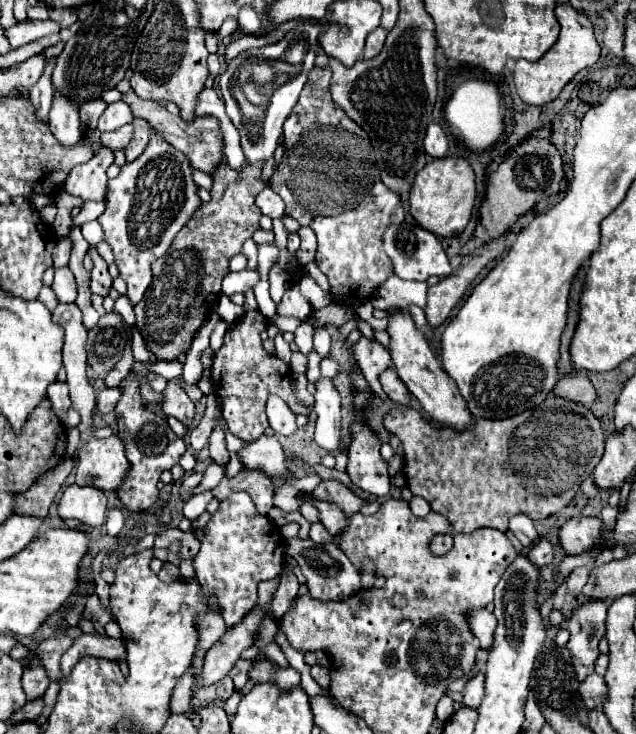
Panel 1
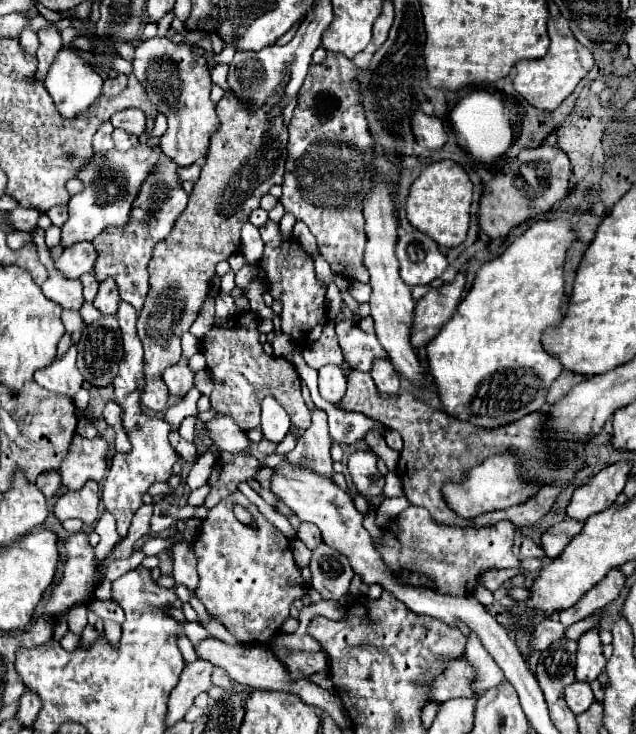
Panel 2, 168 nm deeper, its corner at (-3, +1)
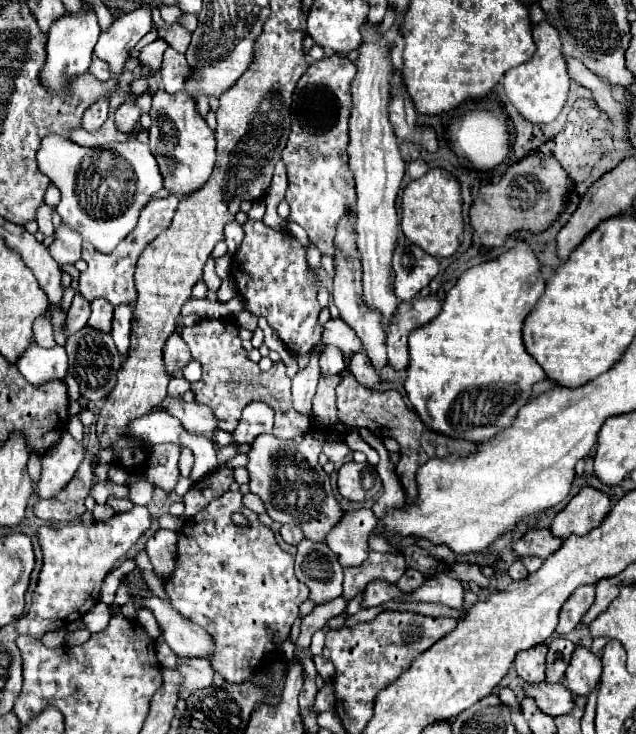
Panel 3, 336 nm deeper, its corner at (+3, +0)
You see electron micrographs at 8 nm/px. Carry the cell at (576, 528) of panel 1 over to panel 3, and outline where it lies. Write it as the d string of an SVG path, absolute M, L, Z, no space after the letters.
M529 530L519 540L513 542L513 556L515 558L537 556L537 558L545 560L559 546L561 546L561 540L553 538L549 530Z

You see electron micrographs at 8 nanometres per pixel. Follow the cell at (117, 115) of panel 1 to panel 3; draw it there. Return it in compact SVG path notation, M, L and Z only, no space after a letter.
M125 102L125 104L115 112L115 126L117 126L117 130L119 130L119 132L125 132L125 134L133 132L139 116L141 116L139 106Z

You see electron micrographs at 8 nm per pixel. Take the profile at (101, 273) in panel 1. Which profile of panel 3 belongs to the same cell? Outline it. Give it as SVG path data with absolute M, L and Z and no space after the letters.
M101 298L91 302L91 318L89 318L91 328L111 332L111 318L113 318L113 306L107 300Z

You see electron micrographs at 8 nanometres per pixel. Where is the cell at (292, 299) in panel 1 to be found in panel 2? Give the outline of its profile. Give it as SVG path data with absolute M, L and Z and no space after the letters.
M267 221L261 229L261 237L265 241L265 253L259 261L263 275L263 281L275 299L283 303L281 313L281 329L283 333L291 335L293 343L297 347L309 347L321 337L321 331L327 323L327 309L325 309L325 287L317 281L315 269L313 269L313 257L303 251L303 247L295 239L281 239L279 225L273 221Z

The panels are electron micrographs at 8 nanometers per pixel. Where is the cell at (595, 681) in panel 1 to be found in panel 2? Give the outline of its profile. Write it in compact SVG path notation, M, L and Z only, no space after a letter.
M575 681L565 689L565 701L567 701L569 709L575 715L579 715L591 707L591 703L595 701L595 695L593 695L593 689L589 683Z

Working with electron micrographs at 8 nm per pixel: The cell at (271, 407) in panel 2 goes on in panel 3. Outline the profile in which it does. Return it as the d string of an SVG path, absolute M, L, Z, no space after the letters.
M249 402L243 408L243 416L233 430L233 444L249 444L263 432L273 430L273 410L263 402Z

